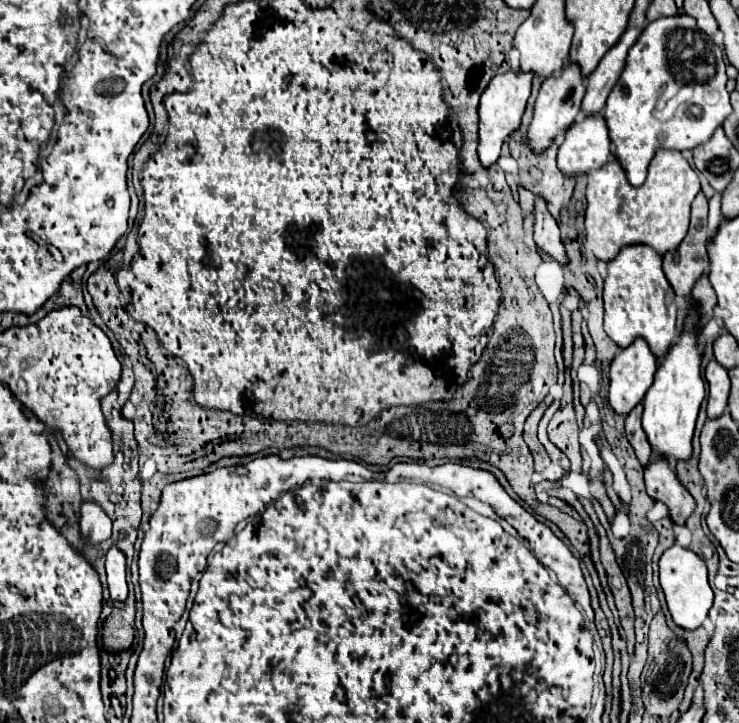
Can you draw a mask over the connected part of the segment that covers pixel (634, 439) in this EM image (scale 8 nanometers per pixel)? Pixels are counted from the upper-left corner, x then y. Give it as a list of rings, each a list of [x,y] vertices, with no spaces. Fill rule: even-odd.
[[[642,403],[636,405],[636,409],[632,409],[632,413],[628,413],[628,417],[626,417],[626,437],[632,443],[640,463],[646,465],[652,457],[652,447],[642,429]]]

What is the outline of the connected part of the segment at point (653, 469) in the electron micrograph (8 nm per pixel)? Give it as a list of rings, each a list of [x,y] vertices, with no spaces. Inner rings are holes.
[[[654,457],[644,467],[644,481],[648,495],[668,505],[674,523],[682,525],[694,513],[696,501],[688,493],[688,489],[680,485],[680,479],[676,477],[668,461],[660,461],[660,457]]]

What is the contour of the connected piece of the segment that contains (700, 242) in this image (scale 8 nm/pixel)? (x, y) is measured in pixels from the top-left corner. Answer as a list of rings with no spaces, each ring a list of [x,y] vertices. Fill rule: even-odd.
[[[700,191],[692,203],[692,219],[688,235],[672,253],[664,253],[664,273],[674,293],[682,299],[686,299],[688,293],[692,293],[692,287],[708,269],[706,241],[708,241],[708,199]]]

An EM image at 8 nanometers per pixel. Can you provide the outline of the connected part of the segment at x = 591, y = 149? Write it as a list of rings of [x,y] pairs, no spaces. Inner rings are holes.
[[[600,113],[584,115],[582,121],[576,121],[564,135],[558,149],[558,167],[564,175],[590,173],[608,161],[612,155],[610,145],[612,141],[604,117]]]

